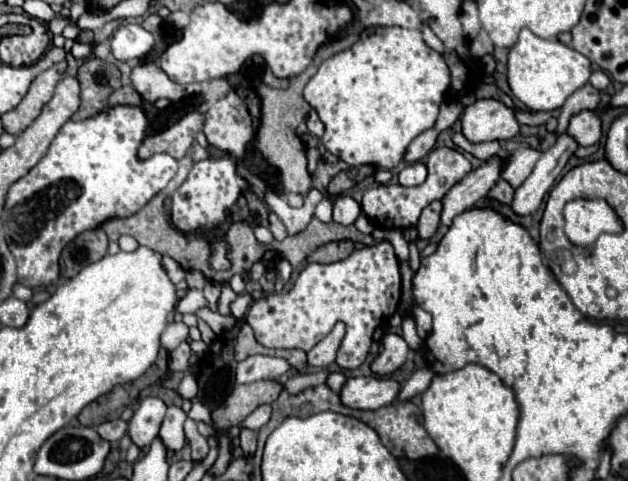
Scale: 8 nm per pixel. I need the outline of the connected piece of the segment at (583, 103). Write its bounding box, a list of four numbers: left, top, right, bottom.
[557,84,601,134]

